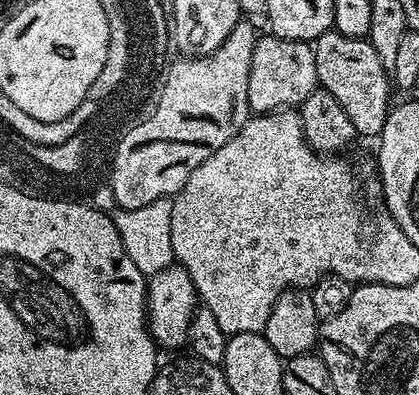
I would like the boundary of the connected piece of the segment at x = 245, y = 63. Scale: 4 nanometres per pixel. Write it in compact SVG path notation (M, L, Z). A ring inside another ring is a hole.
M241 18L222 46L210 56L185 55L184 60L172 60L163 78L163 88L154 100L149 120L142 119L119 137L110 165L110 187L115 207L138 210L138 206L150 206L150 202L167 200L186 186L186 178L210 158L250 119L248 91L250 90L250 58L254 58L254 46L258 29Z

